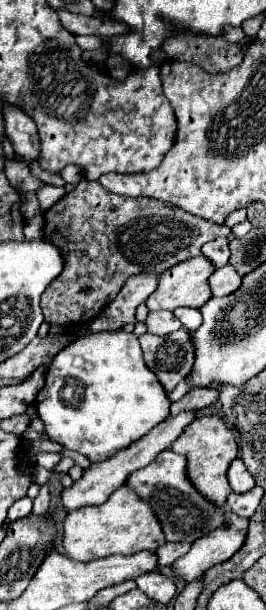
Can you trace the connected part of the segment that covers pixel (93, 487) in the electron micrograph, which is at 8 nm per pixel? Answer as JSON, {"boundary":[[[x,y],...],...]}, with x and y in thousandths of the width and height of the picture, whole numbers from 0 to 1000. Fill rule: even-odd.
{"boundary":[[[673,677],[665,684],[635,684],[620,687],[605,697],[590,697],[583,703],[568,703],[568,710],[553,710],[545,716],[530,716],[530,723],[500,723],[500,730],[485,730],[485,736],[455,736],[455,743],[432,743],[410,756],[372,756],[372,759],[342,759],[327,769],[312,769],[305,785],[289,785],[267,798],[229,805],[229,825],[244,831],[252,841],[312,834],[327,828],[380,828],[387,821],[402,821],[402,815],[447,802],[470,785],[485,782],[485,775],[560,762],[613,736],[643,733],[643,726],[680,713],[680,707],[733,687],[733,677]]]}

